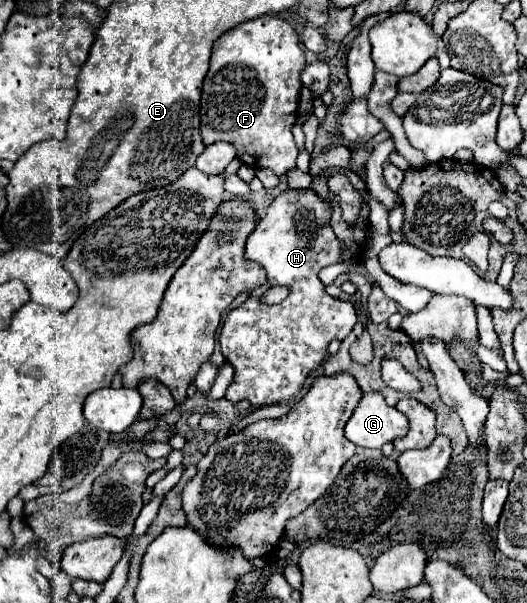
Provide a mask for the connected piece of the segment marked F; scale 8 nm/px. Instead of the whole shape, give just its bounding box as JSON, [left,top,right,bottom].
[201,17,305,175]

